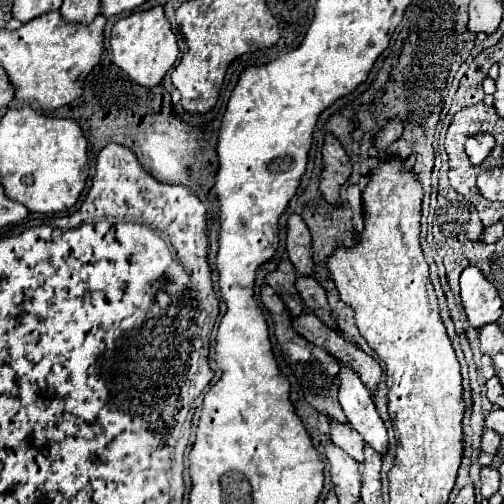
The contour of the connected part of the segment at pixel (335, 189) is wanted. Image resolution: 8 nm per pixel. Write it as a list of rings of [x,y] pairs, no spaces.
[[[327,132],[323,140],[323,172],[319,186],[327,202],[339,204],[339,188],[347,182],[349,174],[351,174],[351,164],[343,146],[331,132]]]

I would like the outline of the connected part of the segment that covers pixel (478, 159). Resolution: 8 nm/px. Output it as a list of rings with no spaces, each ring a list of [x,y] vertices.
[[[481,134],[481,136],[467,140],[465,150],[467,150],[467,156],[471,158],[471,164],[481,164],[487,158],[487,154],[491,152],[493,144],[495,140],[489,134]]]

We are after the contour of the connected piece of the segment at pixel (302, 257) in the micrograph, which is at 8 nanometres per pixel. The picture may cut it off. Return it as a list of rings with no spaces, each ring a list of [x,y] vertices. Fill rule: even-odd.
[[[293,214],[287,220],[287,254],[297,272],[311,274],[313,260],[311,260],[311,234],[307,224],[299,214]]]

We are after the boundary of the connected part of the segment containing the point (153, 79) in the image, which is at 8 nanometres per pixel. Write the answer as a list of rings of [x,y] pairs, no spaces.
[[[163,6],[137,10],[127,18],[121,18],[111,32],[111,52],[113,52],[113,62],[123,72],[127,72],[131,80],[135,80],[141,86],[157,86],[179,54],[177,36],[173,34],[169,20],[165,18]]]

